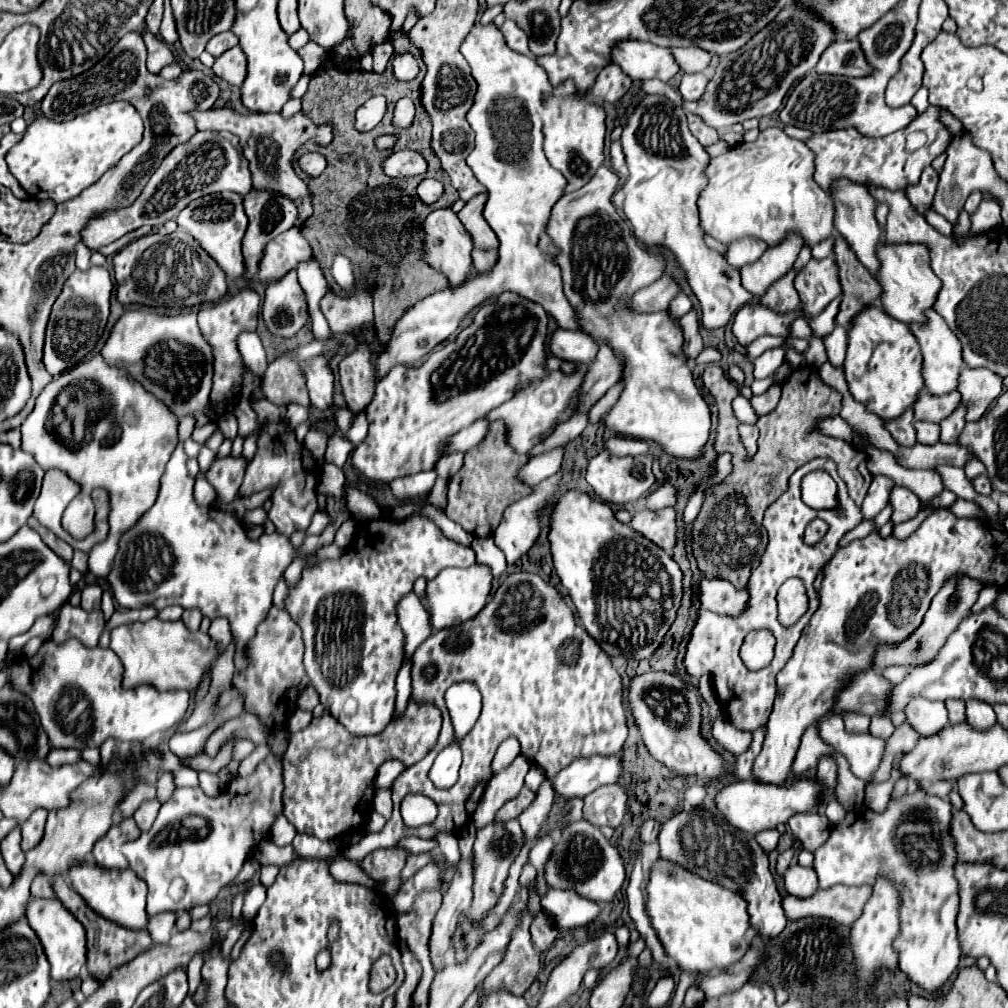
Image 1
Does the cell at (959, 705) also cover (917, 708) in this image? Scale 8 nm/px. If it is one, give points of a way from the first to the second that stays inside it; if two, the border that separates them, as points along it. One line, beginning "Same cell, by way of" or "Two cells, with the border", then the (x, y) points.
Two cells, with the border (944, 701), (945, 706), (948, 710), (948, 725)

